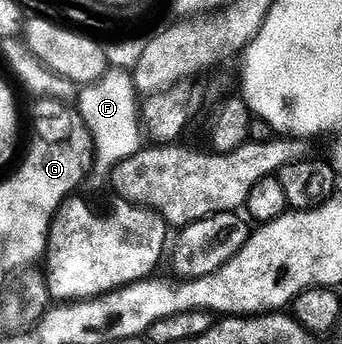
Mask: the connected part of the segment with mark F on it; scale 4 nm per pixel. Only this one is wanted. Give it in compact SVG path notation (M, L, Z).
M110 67L103 76L92 82L91 85L83 86L81 95L76 102L76 108L83 117L87 129L91 131L93 143L92 168L94 173L89 172L85 176L84 189L90 193L96 193L107 188L108 178L120 163L132 158L143 148L144 133L140 120L140 107L136 105L138 94L135 87L135 78L128 70Z

